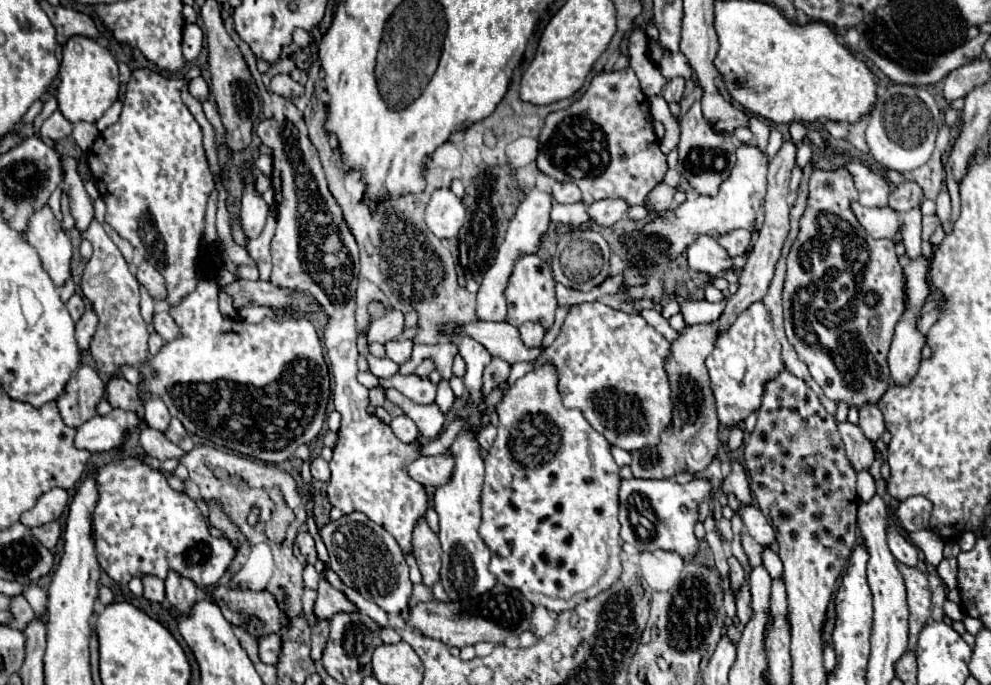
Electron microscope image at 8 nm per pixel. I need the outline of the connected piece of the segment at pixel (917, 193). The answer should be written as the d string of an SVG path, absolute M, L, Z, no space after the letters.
M903 182L889 194L889 206L899 214L915 208L923 200L923 190L915 182Z

